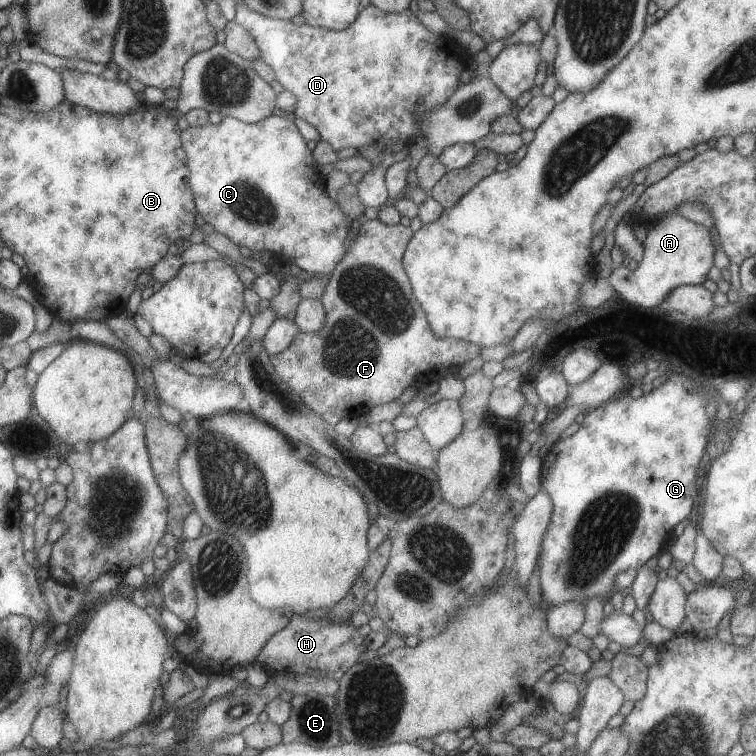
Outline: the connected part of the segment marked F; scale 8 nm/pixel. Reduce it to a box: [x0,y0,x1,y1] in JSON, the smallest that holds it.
[270,218,482,425]

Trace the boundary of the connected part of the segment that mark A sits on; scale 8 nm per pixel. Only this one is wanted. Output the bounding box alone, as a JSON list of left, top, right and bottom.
[608,214,717,307]

